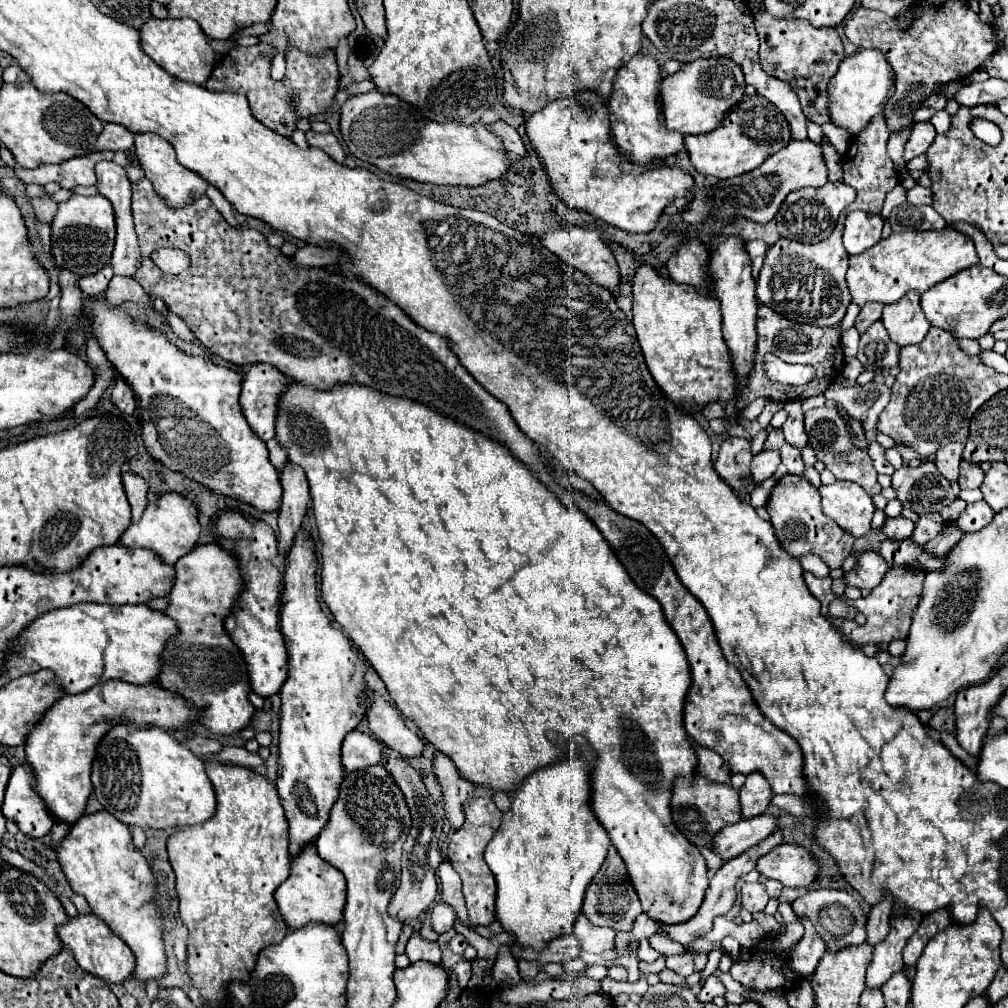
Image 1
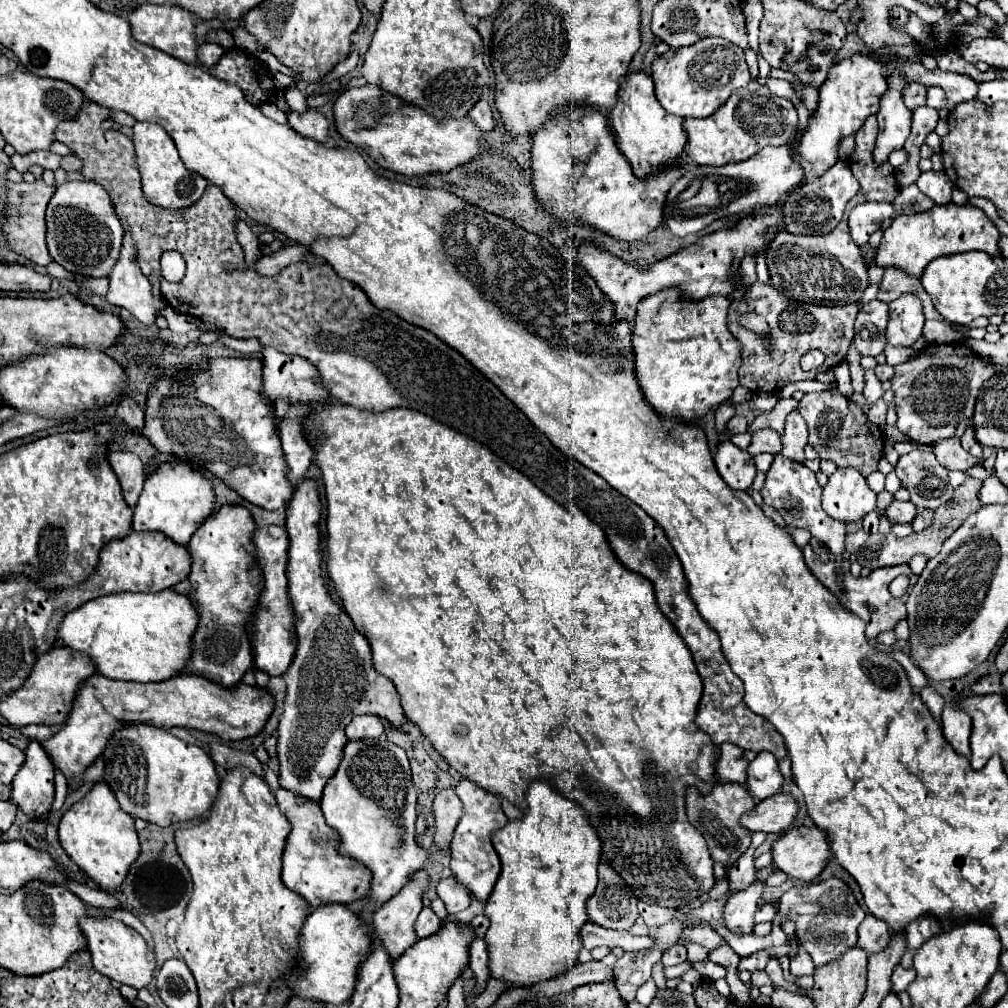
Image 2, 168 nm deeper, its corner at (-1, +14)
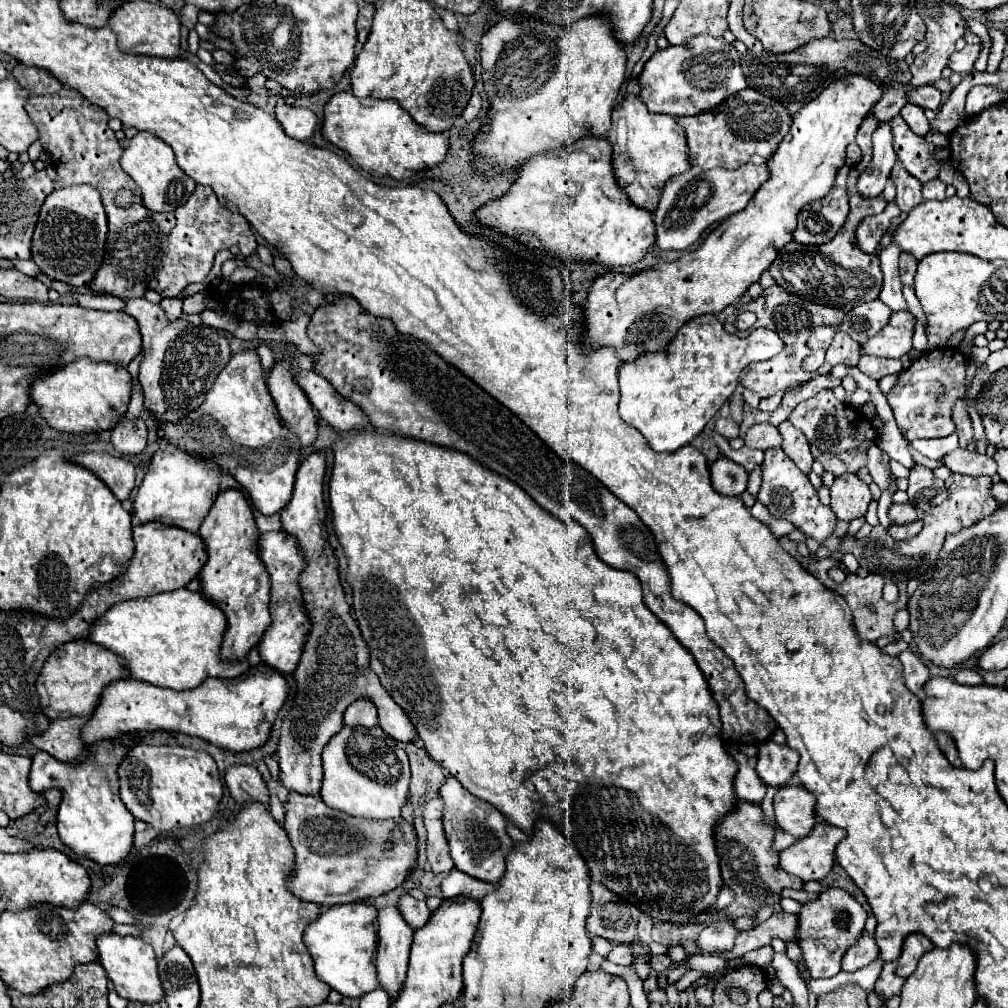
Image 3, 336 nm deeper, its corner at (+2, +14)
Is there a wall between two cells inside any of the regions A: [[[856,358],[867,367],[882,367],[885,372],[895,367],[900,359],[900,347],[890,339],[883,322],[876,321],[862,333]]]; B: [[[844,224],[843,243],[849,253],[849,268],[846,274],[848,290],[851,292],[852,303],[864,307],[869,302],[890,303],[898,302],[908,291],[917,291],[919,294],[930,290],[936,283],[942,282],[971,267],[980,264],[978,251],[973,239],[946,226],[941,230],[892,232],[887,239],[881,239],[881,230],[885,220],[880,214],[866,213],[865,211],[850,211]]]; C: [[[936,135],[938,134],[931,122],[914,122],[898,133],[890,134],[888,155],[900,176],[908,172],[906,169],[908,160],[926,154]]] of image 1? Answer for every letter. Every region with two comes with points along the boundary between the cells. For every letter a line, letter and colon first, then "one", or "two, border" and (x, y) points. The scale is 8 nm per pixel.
A: one
B: two, border (881, 239), (861, 252), (850, 256)
C: two, border (912, 125), (903, 147), (903, 156), (907, 160)

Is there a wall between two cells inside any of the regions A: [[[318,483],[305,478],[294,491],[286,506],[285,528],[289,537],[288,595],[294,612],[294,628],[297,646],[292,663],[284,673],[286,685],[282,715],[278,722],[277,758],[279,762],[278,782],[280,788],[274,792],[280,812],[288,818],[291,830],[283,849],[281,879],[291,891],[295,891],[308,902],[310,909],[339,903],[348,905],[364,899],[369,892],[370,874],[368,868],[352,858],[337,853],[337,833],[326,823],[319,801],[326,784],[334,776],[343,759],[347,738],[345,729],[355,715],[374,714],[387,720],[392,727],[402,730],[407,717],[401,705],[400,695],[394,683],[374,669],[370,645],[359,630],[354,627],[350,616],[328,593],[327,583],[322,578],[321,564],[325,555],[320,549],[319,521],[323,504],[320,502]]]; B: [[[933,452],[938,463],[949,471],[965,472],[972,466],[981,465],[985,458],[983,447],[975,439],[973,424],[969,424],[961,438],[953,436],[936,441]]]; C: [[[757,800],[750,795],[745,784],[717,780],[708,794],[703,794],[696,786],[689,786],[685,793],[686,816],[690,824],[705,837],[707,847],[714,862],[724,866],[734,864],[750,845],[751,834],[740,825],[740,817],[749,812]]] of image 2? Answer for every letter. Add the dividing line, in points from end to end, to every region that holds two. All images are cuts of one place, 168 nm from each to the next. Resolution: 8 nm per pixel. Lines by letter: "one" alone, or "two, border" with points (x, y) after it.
A: two, border (280, 788), (285, 788), (318, 803)
B: two, border (961, 438), (960, 444), (980, 462)
C: one

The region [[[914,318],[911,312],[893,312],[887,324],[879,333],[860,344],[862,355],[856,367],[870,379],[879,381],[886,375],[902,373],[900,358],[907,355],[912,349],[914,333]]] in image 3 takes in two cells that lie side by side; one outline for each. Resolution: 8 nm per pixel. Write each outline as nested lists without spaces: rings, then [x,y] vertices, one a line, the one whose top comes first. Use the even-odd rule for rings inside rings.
[[[893,312],[889,324],[860,344],[862,354],[893,359],[907,355],[912,349],[914,318],[911,312]]]
[[[861,355],[856,367],[870,379],[879,381],[886,375],[902,373],[900,359],[879,358],[872,355]]]

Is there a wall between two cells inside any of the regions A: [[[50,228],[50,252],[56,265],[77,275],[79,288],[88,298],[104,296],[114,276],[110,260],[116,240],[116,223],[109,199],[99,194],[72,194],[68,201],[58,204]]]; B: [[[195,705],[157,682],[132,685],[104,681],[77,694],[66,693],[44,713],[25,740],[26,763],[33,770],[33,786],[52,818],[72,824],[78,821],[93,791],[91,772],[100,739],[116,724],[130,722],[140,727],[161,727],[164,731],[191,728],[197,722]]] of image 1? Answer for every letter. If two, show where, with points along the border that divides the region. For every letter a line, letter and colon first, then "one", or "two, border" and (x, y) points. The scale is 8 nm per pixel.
A: two, border (109, 264), (106, 264), (92, 274), (78, 278)
B: one

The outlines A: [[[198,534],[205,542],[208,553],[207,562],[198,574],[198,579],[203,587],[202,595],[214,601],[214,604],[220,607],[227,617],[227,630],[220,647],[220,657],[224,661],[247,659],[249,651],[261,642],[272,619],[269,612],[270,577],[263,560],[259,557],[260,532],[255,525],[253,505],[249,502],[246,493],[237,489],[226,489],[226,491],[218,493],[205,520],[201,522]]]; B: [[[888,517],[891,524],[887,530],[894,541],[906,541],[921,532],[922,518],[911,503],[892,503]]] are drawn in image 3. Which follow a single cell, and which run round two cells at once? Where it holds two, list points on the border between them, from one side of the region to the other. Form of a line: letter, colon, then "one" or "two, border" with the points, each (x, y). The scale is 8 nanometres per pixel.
A: one
B: two, border (919, 515), (916, 520), (907, 524), (891, 524)

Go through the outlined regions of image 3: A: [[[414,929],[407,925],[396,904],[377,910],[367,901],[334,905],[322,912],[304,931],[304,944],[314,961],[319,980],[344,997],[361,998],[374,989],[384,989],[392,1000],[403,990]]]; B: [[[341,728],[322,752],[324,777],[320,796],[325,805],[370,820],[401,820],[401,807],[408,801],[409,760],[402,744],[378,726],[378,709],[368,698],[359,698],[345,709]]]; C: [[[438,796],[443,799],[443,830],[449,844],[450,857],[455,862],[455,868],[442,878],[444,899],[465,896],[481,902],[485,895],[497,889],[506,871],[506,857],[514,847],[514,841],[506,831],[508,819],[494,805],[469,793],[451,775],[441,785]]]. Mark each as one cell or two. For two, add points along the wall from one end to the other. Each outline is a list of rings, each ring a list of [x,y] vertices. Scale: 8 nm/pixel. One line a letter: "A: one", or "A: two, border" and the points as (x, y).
A: two, border (378, 910), (377, 948), (374, 965), (380, 987)
B: two, border (343, 724), (350, 726), (377, 726)
C: two, border (455, 868), (481, 880), (497, 883)

